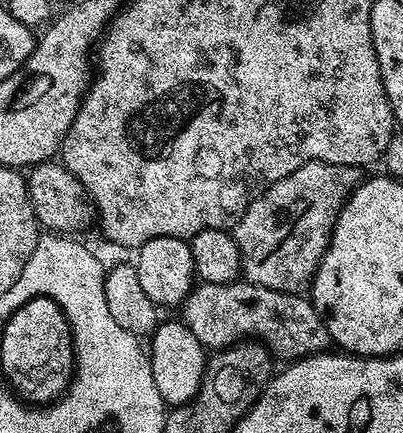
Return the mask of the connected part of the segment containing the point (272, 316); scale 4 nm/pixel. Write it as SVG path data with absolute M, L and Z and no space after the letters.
M242 278L233 280L231 284L221 284L220 282L195 283L194 289L187 294L180 305L180 319L182 323L188 326L188 330L192 330L192 334L196 334L202 347L207 350L229 348L231 344L253 338L255 341L265 344L269 348L271 356L279 361L293 362L302 360L306 356L316 356L319 352L327 351L332 344L320 314L305 295L296 292L277 292L259 284L251 284Z

